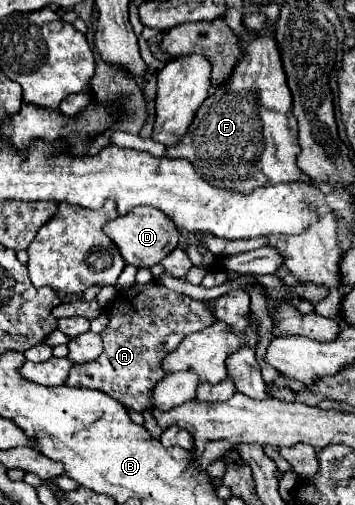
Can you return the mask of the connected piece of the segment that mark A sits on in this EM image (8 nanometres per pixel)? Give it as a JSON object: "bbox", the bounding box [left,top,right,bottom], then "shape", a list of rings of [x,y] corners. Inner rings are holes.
{"bbox":[66,279,214,413],"shape":[[[152,279],[146,285],[134,283],[118,293],[122,295],[108,305],[110,323],[100,331],[104,341],[102,355],[90,363],[72,365],[66,385],[104,391],[124,407],[132,407],[142,413],[152,407],[152,389],[166,375],[162,359],[172,353],[186,335],[212,325],[214,313],[208,301],[196,301],[184,293],[170,291],[158,279]]]}

